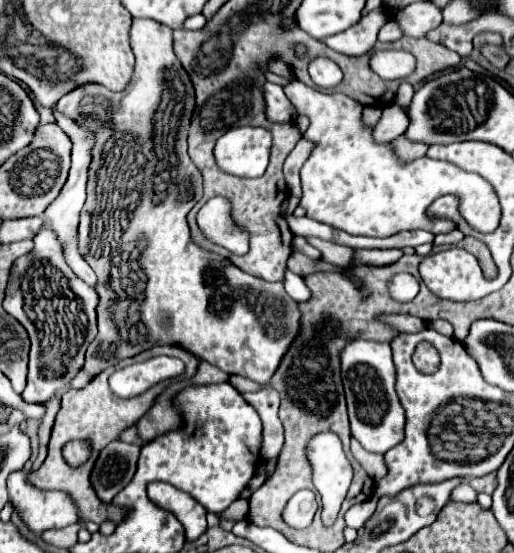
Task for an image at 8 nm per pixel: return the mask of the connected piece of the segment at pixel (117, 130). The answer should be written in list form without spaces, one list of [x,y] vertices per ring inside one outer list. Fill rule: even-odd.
[[[133,20],[133,30],[131,30],[131,46],[133,46],[133,52],[135,52],[135,58],[137,58],[137,64],[135,64],[135,74],[133,74],[133,78],[131,78],[131,82],[129,82],[129,86],[123,90],[123,98],[121,98],[121,102],[119,102],[119,108],[117,108],[117,102],[113,100],[109,100],[109,98],[105,98],[105,104],[101,106],[97,106],[97,102],[95,102],[95,108],[91,110],[91,118],[85,118],[85,122],[93,122],[93,126],[97,126],[97,146],[93,148],[93,166],[89,168],[89,186],[87,186],[87,202],[85,202],[85,206],[83,206],[83,210],[81,210],[81,222],[79,222],[79,252],[81,252],[81,256],[89,262],[89,266],[99,274],[99,286],[97,286],[97,292],[101,294],[101,306],[97,308],[97,314],[99,314],[99,334],[97,334],[97,338],[95,338],[95,342],[89,346],[89,350],[87,350],[87,360],[85,360],[85,366],[83,366],[83,370],[81,370],[81,374],[77,374],[77,378],[73,378],[73,382],[71,382],[71,388],[83,388],[83,386],[87,386],[91,380],[93,380],[93,376],[97,376],[99,372],[103,372],[107,366],[111,366],[113,362],[119,362],[119,360],[123,360],[123,358],[131,358],[131,356],[135,356],[135,354],[139,354],[139,352],[143,352],[143,350],[147,350],[147,348],[151,348],[153,346],[153,342],[155,344],[177,344],[177,346],[185,346],[185,348],[189,348],[193,354],[197,354],[197,356],[201,356],[205,362],[209,362],[209,364],[213,364],[213,366],[217,366],[217,368],[223,368],[223,372],[227,372],[227,374],[239,374],[239,376],[245,376],[245,378],[251,378],[253,382],[258,382],[259,384],[264,385],[264,387],[259,390],[258,397],[257,392],[249,392],[249,394],[243,394],[243,398],[257,410],[257,414],[259,414],[259,418],[261,418],[261,424],[263,424],[263,446],[261,446],[261,456],[263,456],[263,460],[259,460],[257,462],[257,470],[255,470],[255,474],[253,474],[253,478],[251,478],[251,482],[245,486],[245,490],[241,490],[241,494],[239,494],[239,498],[249,498],[263,482],[265,482],[265,478],[267,478],[267,460],[269,460],[269,476],[271,476],[271,472],[275,470],[275,456],[279,454],[279,448],[283,446],[283,426],[281,426],[281,420],[279,420],[278,410],[280,406],[280,395],[279,393],[273,388],[268,386],[269,381],[271,380],[271,376],[277,372],[277,368],[279,368],[279,364],[281,364],[281,360],[283,360],[283,356],[287,354],[287,350],[291,348],[291,344],[293,344],[293,340],[299,336],[299,332],[301,332],[301,314],[299,314],[299,310],[297,310],[297,302],[291,298],[291,296],[287,296],[287,292],[285,292],[285,286],[283,286],[283,282],[267,282],[267,280],[263,280],[263,278],[257,278],[257,276],[251,276],[251,274],[247,274],[247,272],[243,272],[241,268],[237,268],[229,258],[223,258],[223,256],[219,256],[219,254],[213,254],[213,252],[209,252],[209,250],[205,250],[205,248],[201,248],[201,246],[197,246],[193,240],[191,240],[191,230],[189,230],[189,224],[187,224],[187,214],[189,214],[189,210],[197,204],[197,200],[203,196],[203,176],[201,176],[201,172],[199,172],[199,168],[193,164],[193,160],[189,158],[189,154],[187,154],[187,136],[189,136],[189,124],[191,124],[191,116],[193,116],[193,110],[195,110],[195,92],[193,92],[193,84],[191,84],[191,78],[189,78],[189,74],[185,74],[185,68],[179,64],[179,60],[177,60],[177,56],[175,56],[175,52],[173,52],[173,30],[169,30],[167,26],[161,26],[159,22],[153,22],[153,20]],[[161,96],[169,96],[169,116],[159,116],[159,120],[155,118],[155,112],[157,112],[157,106],[159,106],[159,102],[161,102]],[[129,198],[139,198],[139,202],[137,202],[137,206],[135,206],[135,216],[131,214],[131,218],[129,218]]]

